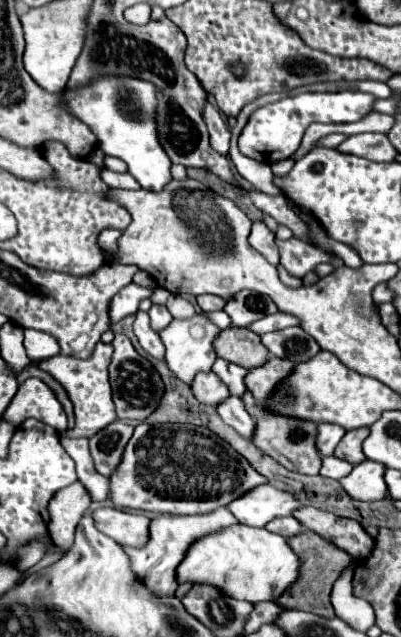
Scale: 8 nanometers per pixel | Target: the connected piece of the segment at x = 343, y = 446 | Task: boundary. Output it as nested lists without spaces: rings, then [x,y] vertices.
[[[357,428],[357,430],[349,430],[343,440],[339,442],[337,450],[335,450],[335,456],[337,458],[343,458],[351,464],[359,464],[365,460],[365,454],[361,450],[361,444],[363,440],[369,436],[369,428]]]

